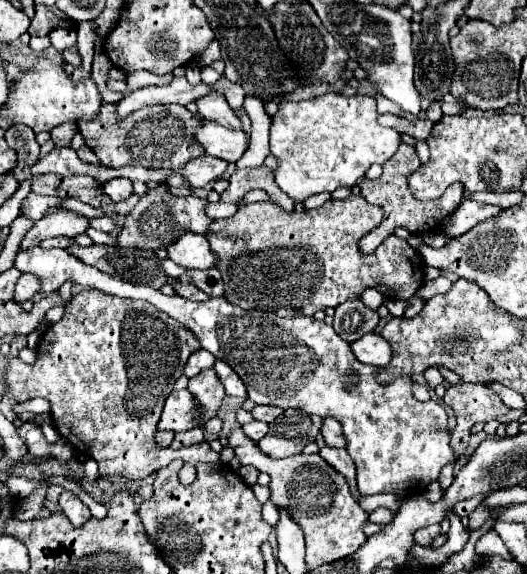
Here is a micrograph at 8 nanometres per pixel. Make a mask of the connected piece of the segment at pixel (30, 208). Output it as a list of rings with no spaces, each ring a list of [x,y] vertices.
[[[30,192],[28,198],[22,202],[22,212],[24,212],[28,218],[32,218],[32,220],[40,220],[50,206],[60,206],[60,202],[62,202],[60,198],[40,196],[40,194]]]

